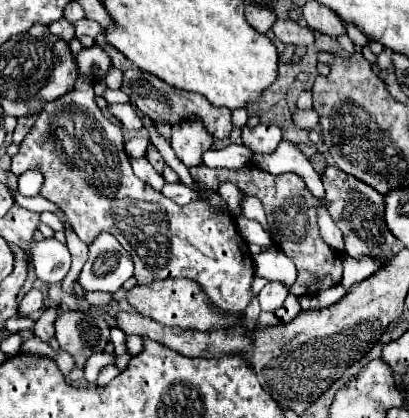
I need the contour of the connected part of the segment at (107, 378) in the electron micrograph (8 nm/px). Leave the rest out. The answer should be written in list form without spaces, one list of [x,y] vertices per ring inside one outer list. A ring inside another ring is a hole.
[[[108,365],[108,367],[104,367],[102,371],[100,371],[100,375],[98,375],[98,381],[96,381],[96,385],[100,385],[100,387],[104,387],[104,385],[108,385],[116,375],[120,373],[120,369],[118,367],[114,367],[114,365]]]

